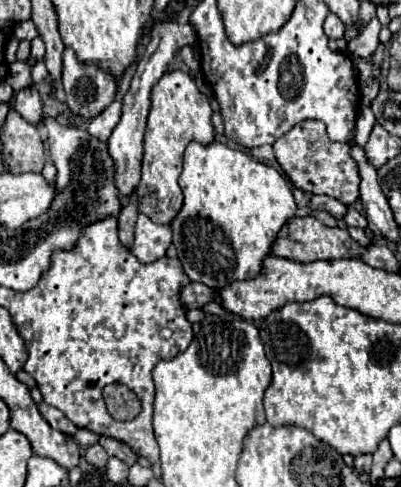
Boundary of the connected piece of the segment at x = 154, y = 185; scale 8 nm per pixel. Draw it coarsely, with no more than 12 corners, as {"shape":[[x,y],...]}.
{"shape":[[188,73],[154,85],[138,211],[180,211],[182,155],[214,141],[210,103]]}

